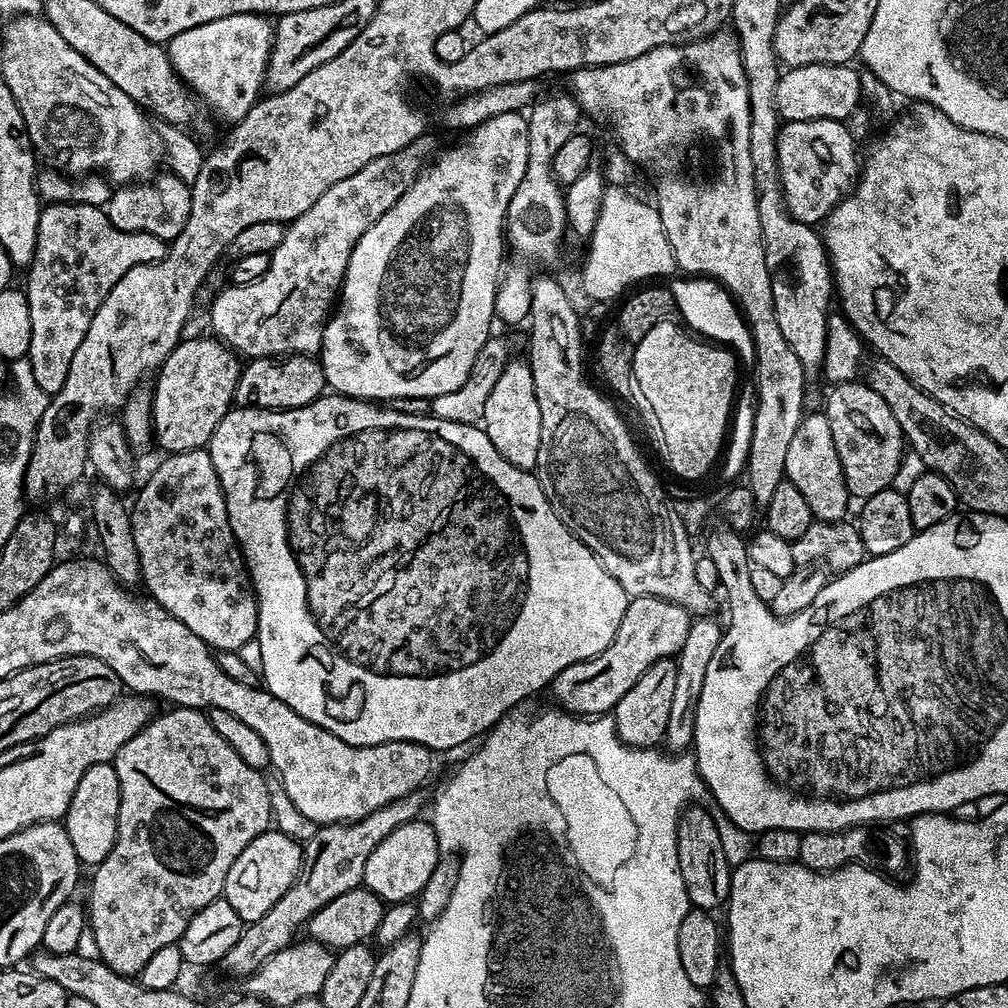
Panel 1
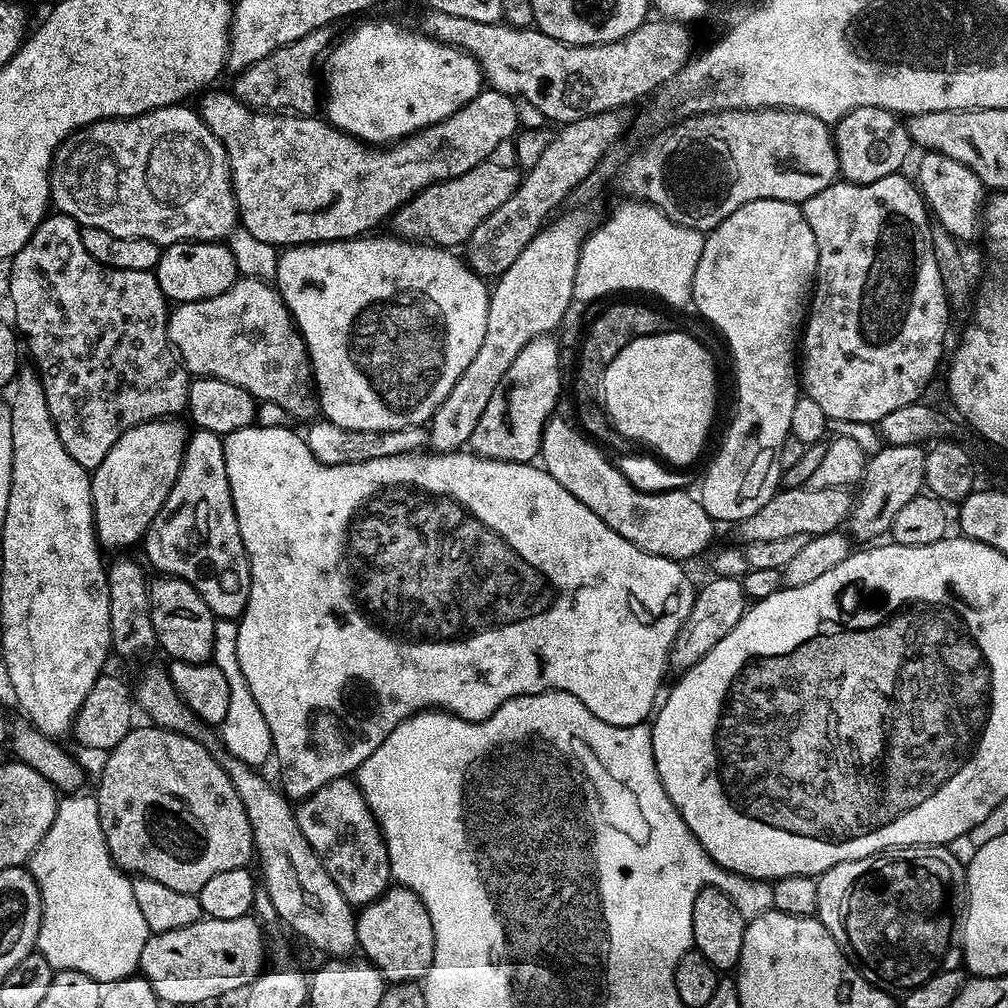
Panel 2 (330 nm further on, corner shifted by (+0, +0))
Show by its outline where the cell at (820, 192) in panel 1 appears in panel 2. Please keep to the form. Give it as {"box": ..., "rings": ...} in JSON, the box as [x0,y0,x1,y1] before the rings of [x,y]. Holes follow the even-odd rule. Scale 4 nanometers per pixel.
{"box":[834,106,914,184],"rings":[[[862,106],[835,121],[834,139],[840,176],[849,184],[878,182],[878,178],[900,172],[908,151],[913,151],[914,148],[905,121],[895,112],[874,106]]]}

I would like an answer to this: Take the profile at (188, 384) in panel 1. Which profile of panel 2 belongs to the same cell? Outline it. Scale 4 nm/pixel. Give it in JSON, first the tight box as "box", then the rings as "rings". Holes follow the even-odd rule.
{"box":[91,418,189,549],"rings":[[[176,418],[148,420],[125,428],[124,433],[110,446],[106,458],[91,473],[92,478],[92,512],[96,515],[96,539],[101,549],[132,548],[141,543],[148,527],[156,523],[156,516],[162,510],[170,490],[180,473],[184,461],[184,447],[188,445],[189,429],[180,425]]]}

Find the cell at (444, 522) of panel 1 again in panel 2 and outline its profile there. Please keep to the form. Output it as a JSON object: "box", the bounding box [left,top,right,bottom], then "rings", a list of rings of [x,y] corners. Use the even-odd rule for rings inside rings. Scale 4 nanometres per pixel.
{"box":[223,426,697,801],"rings":[[[253,426],[234,430],[229,436],[223,437],[226,478],[230,482],[232,501],[238,518],[238,530],[242,534],[242,542],[248,555],[248,565],[252,575],[250,598],[244,607],[243,616],[238,620],[238,666],[242,666],[242,678],[246,678],[246,686],[250,686],[250,694],[254,694],[254,702],[258,702],[258,707],[262,710],[263,717],[266,718],[272,735],[272,751],[275,759],[278,758],[285,764],[282,791],[289,801],[302,801],[310,794],[317,792],[322,786],[335,780],[351,777],[359,772],[360,767],[366,762],[366,758],[370,758],[370,754],[374,754],[374,750],[378,750],[378,746],[382,746],[382,742],[386,742],[386,738],[390,738],[392,731],[403,720],[408,720],[418,712],[439,710],[450,712],[454,716],[461,716],[463,720],[479,722],[487,720],[494,714],[494,710],[498,710],[498,706],[502,706],[507,700],[513,700],[516,696],[539,696],[542,692],[554,691],[574,694],[574,698],[578,698],[578,702],[582,702],[586,706],[586,710],[590,710],[590,714],[602,718],[602,722],[606,722],[610,726],[643,724],[653,715],[658,704],[658,697],[661,695],[660,683],[664,680],[664,672],[666,673],[669,669],[668,655],[672,649],[672,643],[678,630],[682,630],[682,622],[686,622],[686,618],[694,606],[694,598],[697,593],[694,584],[692,588],[691,578],[684,573],[685,565],[683,563],[655,556],[626,542],[626,538],[622,538],[622,534],[610,530],[610,526],[606,526],[606,522],[602,522],[602,518],[598,518],[598,514],[594,514],[594,510],[590,510],[590,506],[582,506],[582,502],[578,502],[578,498],[574,498],[574,494],[570,494],[570,490],[566,490],[566,486],[559,484],[550,473],[545,472],[543,467],[537,466],[535,463],[515,464],[505,460],[487,460],[484,456],[475,455],[471,451],[461,450],[435,454],[429,454],[427,451],[425,451],[426,453],[408,452],[405,456],[397,454],[370,458],[361,464],[323,464],[318,462],[318,458],[314,458],[307,439],[301,433],[299,436],[298,433],[291,432],[288,428],[260,427]]]}

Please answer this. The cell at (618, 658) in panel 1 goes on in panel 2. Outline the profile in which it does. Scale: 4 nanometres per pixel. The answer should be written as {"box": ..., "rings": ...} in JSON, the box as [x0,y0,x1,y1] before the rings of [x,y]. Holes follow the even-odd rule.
{"box":[739,487,854,545],"rings":[[[781,487],[766,506],[754,510],[750,518],[739,521],[740,536],[745,545],[754,542],[775,542],[778,538],[794,538],[794,534],[821,536],[837,531],[852,515],[854,496],[848,488]]]}

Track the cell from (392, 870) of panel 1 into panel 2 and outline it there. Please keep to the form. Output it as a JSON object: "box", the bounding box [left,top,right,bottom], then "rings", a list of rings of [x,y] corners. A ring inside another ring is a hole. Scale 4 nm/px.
{"box":[356,886,436,984],"rings":[[[399,886],[389,887],[372,904],[363,905],[356,912],[356,942],[363,959],[373,964],[388,984],[423,981],[432,965],[436,945],[434,926],[422,898],[414,890]]]}

